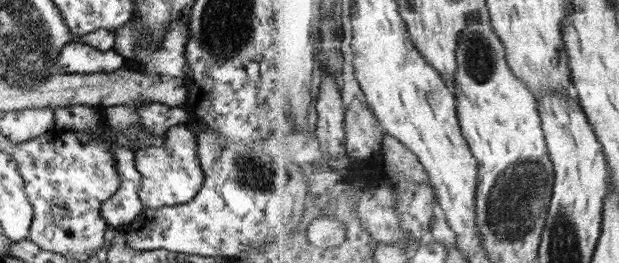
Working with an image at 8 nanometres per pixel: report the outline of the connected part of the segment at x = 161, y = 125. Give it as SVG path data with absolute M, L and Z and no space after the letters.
M149 102L143 107L135 107L142 127L156 138L151 145L159 146L169 127L177 123L187 123L188 113L182 107L172 107L158 102Z

